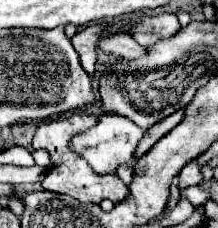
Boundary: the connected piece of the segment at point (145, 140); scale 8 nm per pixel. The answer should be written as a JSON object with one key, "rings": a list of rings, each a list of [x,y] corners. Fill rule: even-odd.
{"rings":[[[180,110],[180,112],[174,112],[172,116],[168,116],[168,118],[160,120],[160,122],[156,122],[152,128],[148,128],[146,134],[142,136],[142,140],[140,140],[140,144],[138,144],[134,156],[136,156],[136,158],[142,158],[164,134],[168,134],[176,124],[180,124],[182,118],[184,118],[184,112]]]}

